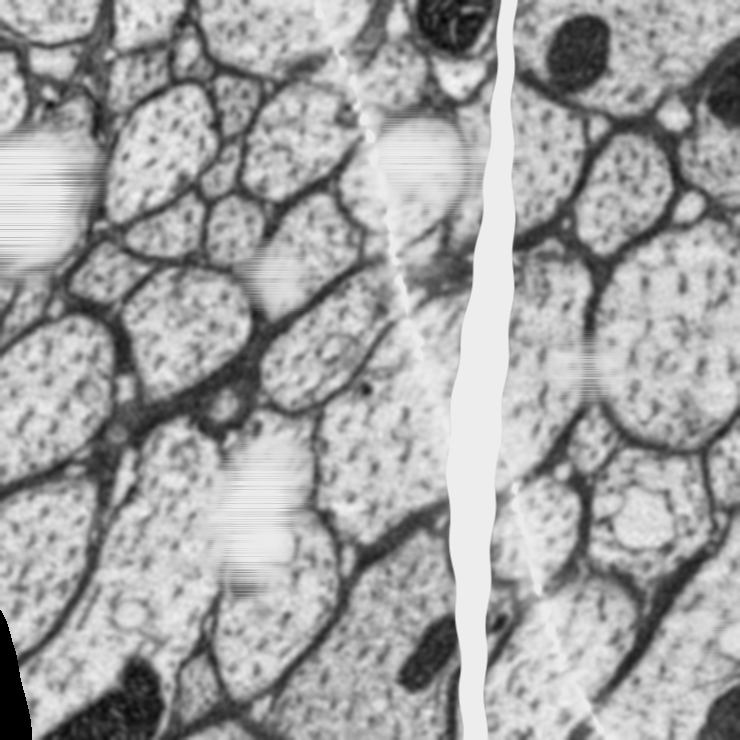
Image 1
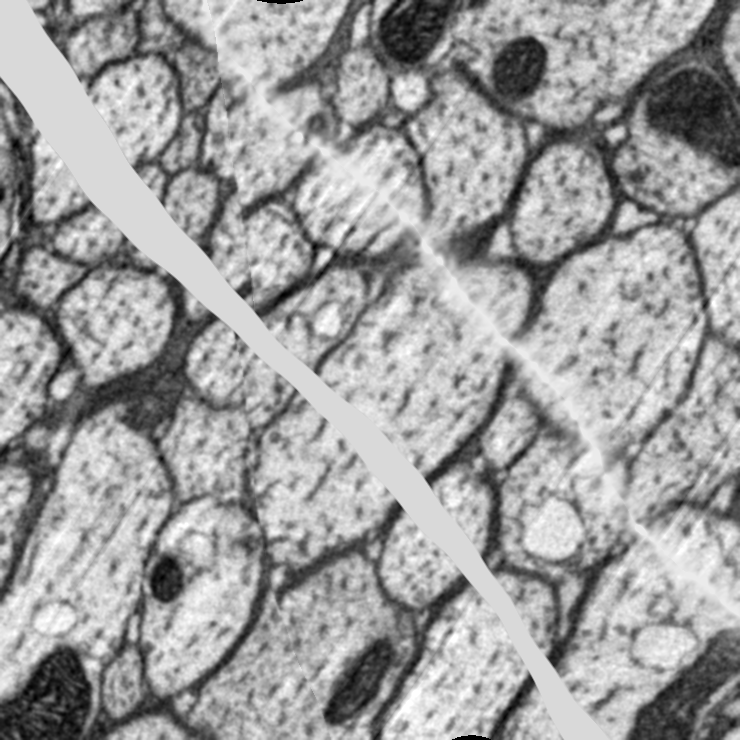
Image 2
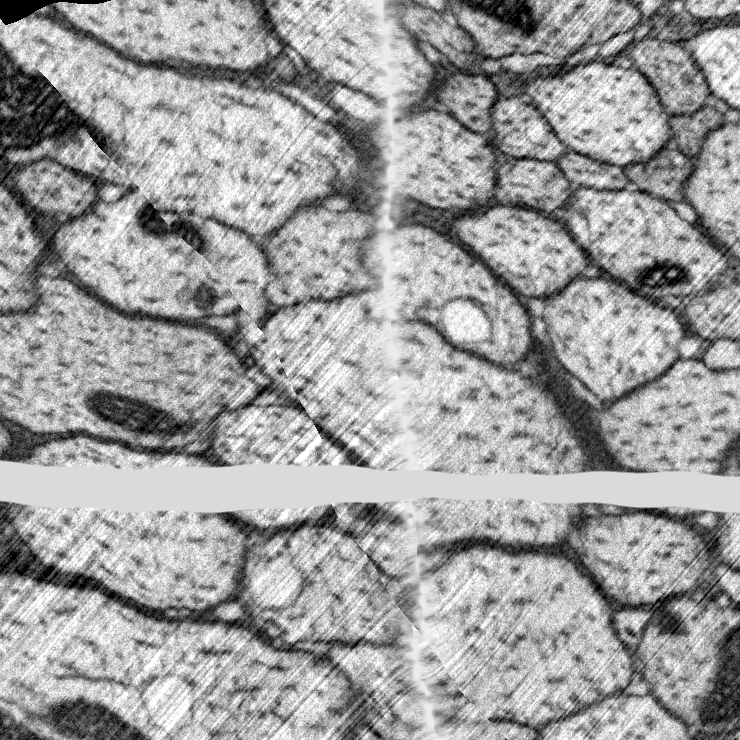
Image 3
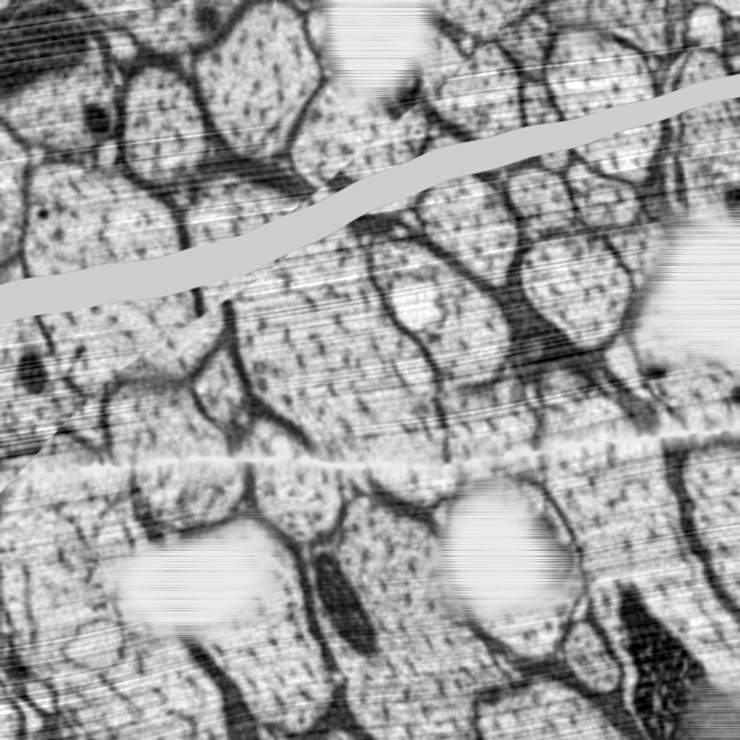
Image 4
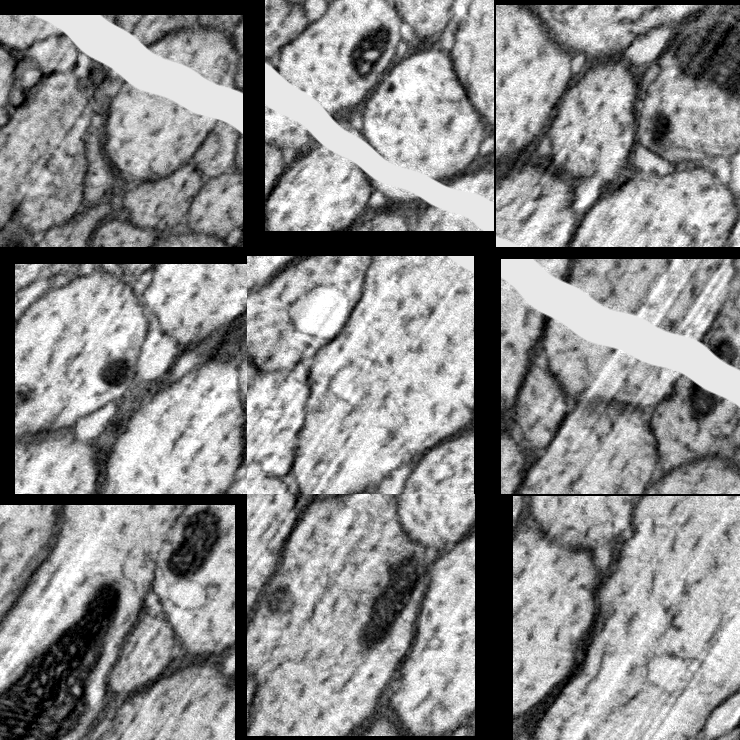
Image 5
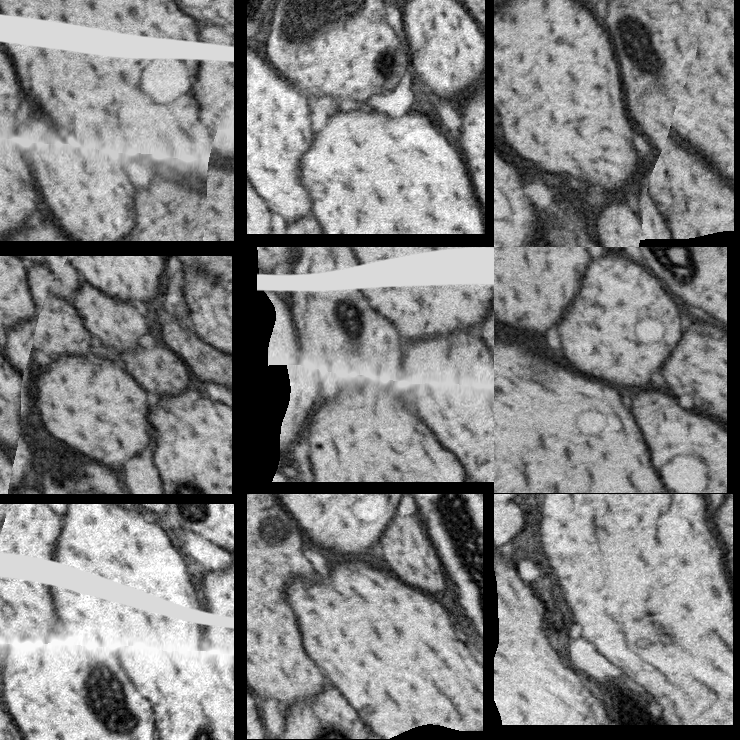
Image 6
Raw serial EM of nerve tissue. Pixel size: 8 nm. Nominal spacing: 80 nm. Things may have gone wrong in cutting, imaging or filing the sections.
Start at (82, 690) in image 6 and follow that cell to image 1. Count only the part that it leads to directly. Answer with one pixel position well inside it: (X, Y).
(269, 613)

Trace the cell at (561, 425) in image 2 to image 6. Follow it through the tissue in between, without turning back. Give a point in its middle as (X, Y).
(397, 199)

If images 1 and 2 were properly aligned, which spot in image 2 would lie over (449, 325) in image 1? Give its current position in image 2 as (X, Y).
(402, 333)

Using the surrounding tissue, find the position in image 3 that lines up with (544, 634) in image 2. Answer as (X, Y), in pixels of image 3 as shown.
(172, 597)

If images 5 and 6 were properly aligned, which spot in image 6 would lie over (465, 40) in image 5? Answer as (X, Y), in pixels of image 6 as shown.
(577, 253)

